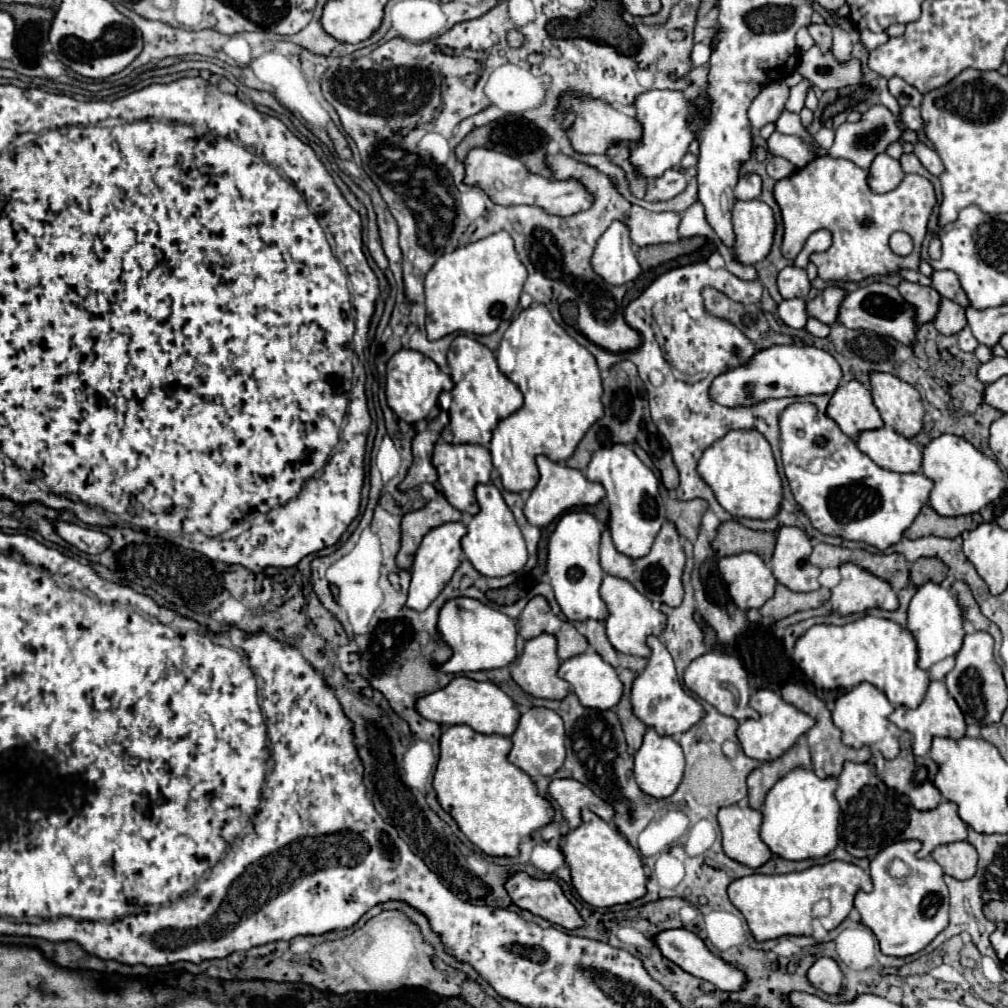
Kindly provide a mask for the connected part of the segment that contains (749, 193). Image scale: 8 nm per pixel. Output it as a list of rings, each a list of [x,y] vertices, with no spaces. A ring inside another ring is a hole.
[[[757,173],[745,175],[739,179],[735,187],[735,199],[757,199],[761,195],[761,187],[763,187],[761,175]]]

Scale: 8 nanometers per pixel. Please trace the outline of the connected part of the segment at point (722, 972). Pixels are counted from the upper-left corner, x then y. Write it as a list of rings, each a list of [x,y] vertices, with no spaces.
[[[687,929],[661,931],[661,935],[655,937],[655,943],[657,943],[657,947],[661,947],[661,953],[669,961],[677,963],[681,969],[689,971],[691,975],[701,977],[701,979],[713,983],[721,991],[731,991],[733,993],[733,991],[741,991],[747,985],[747,973],[741,967],[737,967],[737,965],[733,965],[733,963],[717,957],[715,953],[711,953],[709,947],[705,945],[705,941],[699,935],[695,935],[693,931],[687,931]]]

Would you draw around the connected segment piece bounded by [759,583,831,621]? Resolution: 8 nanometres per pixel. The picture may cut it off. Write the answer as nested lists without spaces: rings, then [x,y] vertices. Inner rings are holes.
[[[779,583],[775,589],[775,595],[759,609],[759,613],[763,615],[763,619],[779,621],[779,619],[785,619],[797,611],[821,607],[829,597],[831,597],[831,591],[827,587],[809,591],[809,593],[797,593],[797,591],[791,591]]]

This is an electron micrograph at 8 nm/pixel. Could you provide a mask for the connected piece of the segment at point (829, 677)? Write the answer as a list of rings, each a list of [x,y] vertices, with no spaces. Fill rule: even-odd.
[[[865,615],[847,625],[813,625],[795,643],[793,661],[803,669],[815,687],[851,689],[869,681],[875,687],[881,687],[895,707],[919,707],[931,683],[929,671],[917,665],[917,641],[911,631],[895,621],[873,615]]]

